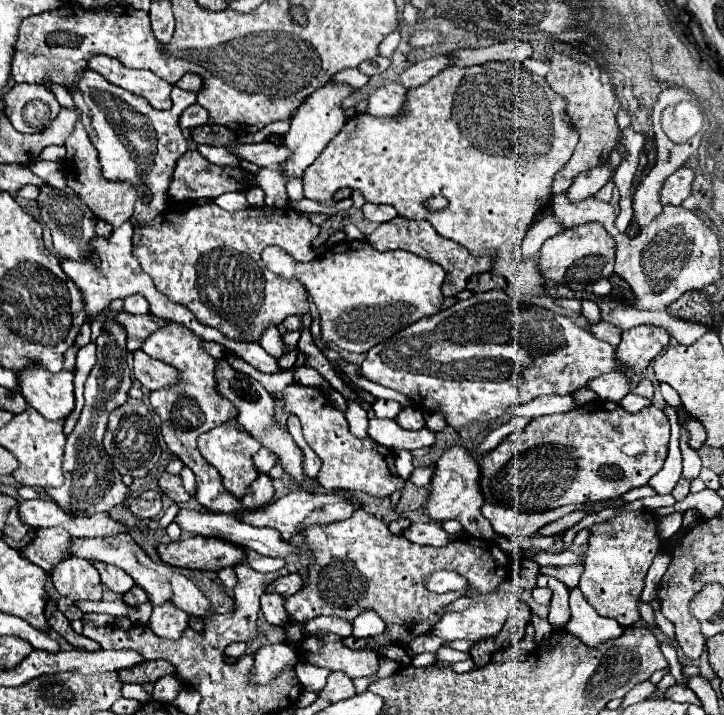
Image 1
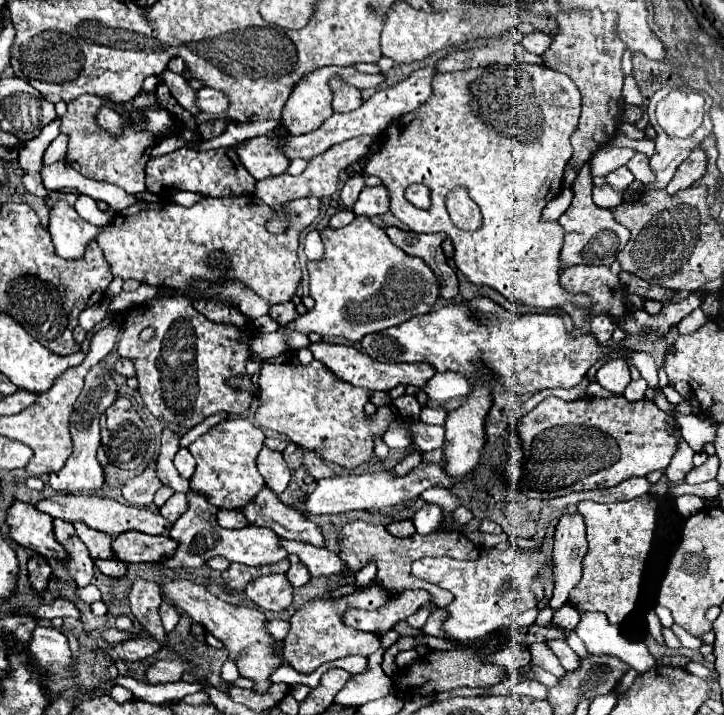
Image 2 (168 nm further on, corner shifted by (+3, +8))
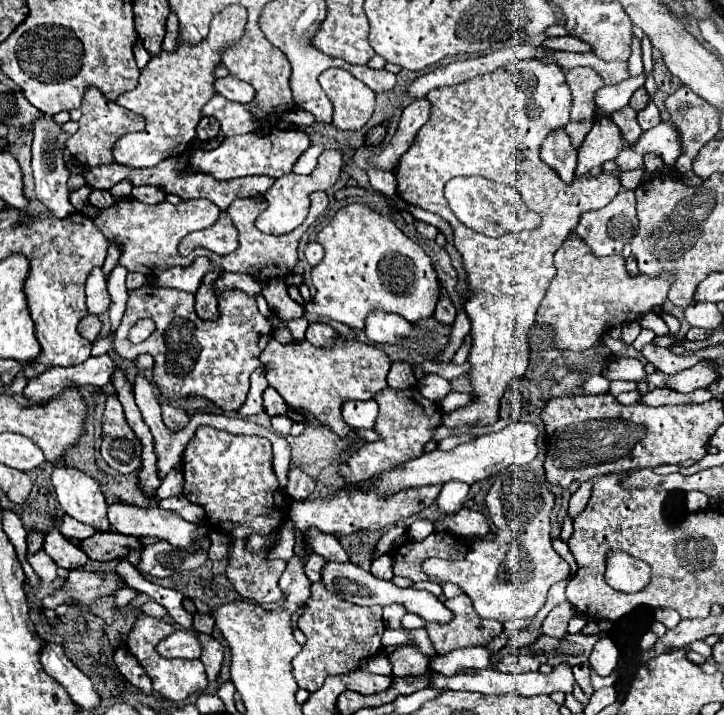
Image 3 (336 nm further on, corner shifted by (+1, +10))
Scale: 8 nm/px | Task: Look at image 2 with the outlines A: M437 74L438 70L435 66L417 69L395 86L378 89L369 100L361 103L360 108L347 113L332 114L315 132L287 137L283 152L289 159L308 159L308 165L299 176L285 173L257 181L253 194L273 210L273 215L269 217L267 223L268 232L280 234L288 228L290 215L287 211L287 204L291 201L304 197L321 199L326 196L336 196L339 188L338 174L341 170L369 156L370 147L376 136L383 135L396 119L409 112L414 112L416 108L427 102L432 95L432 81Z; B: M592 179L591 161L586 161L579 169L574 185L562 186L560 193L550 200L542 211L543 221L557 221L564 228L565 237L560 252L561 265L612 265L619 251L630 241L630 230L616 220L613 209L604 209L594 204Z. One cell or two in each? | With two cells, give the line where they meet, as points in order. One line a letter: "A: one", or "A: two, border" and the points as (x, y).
A: two, border (374, 137), (369, 134), (363, 134), (344, 139), (317, 153), (308, 160)
B: two, border (571, 187), (573, 194), (571, 202), (559, 216), (558, 220)

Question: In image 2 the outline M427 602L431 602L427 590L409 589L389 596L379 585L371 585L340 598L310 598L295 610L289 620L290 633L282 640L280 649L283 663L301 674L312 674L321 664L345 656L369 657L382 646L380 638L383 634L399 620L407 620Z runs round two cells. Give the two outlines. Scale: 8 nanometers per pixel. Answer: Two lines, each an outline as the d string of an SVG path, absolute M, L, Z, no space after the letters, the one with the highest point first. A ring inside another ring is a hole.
M371 585L368 588L359 589L354 594L340 596L340 598L310 598L295 610L289 620L290 633L282 640L280 649L283 663L301 674L312 674L321 664L345 656L371 656L382 646L381 636L374 632L356 630L353 626L348 626L343 620L345 612L350 609L377 610L388 602L389 597L384 588L379 585Z
M404 590L401 594L390 596L388 602L377 610L350 609L345 612L343 620L356 630L370 631L382 636L396 622L407 620L427 602L431 602L431 595L427 590Z

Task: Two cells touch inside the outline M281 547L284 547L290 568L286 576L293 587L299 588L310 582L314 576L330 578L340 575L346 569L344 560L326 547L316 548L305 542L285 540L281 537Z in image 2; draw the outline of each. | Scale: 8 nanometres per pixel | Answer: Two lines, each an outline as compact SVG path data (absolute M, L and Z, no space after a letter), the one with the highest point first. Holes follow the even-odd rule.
M281 537L281 547L284 547L286 553L296 554L298 559L308 567L310 575L324 576L330 578L340 575L346 569L344 560L341 560L339 554L336 554L326 547L316 548L305 542L295 542L295 540L285 540Z
M290 554L287 558L290 562L290 568L288 572L286 572L286 576L288 577L290 584L295 588L308 584L310 579L312 579L308 567L298 559L296 554Z

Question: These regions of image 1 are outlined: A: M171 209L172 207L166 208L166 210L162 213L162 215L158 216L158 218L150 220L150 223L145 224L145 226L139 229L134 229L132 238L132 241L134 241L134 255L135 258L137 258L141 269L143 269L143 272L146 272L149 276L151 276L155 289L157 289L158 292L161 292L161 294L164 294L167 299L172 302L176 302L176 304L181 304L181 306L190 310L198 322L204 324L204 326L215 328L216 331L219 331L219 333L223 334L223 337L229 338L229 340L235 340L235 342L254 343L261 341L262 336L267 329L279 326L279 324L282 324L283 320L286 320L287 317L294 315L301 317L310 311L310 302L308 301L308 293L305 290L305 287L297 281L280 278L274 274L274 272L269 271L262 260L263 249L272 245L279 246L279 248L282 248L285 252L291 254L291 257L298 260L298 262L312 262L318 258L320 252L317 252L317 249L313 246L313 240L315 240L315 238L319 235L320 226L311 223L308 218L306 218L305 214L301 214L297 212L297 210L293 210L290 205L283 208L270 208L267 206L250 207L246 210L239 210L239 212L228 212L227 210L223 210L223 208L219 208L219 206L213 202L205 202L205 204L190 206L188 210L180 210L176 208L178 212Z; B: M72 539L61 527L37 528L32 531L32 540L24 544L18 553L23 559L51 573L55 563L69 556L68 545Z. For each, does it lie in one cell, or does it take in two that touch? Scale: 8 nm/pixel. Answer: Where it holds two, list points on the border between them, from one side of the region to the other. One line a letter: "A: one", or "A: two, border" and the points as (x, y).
A: one
B: one

